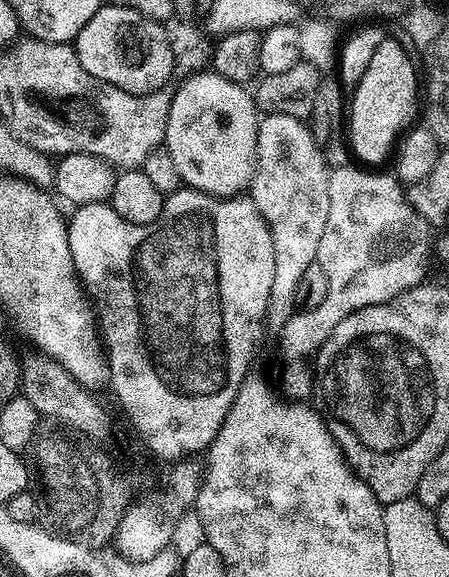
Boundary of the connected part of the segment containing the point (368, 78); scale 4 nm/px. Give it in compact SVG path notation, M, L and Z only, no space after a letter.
M385 36L374 51L358 88L351 91L350 109L346 114L347 145L351 153L369 167L389 161L398 139L413 125L416 114L416 66L408 50L392 36Z

